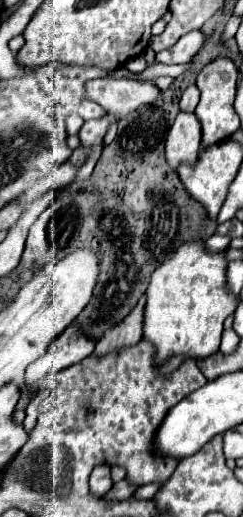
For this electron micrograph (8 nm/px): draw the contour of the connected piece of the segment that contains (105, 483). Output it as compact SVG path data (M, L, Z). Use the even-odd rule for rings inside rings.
M101 463L93 469L91 473L91 493L97 495L97 497L103 497L111 487L113 487L113 481L111 481L111 467L107 463Z

